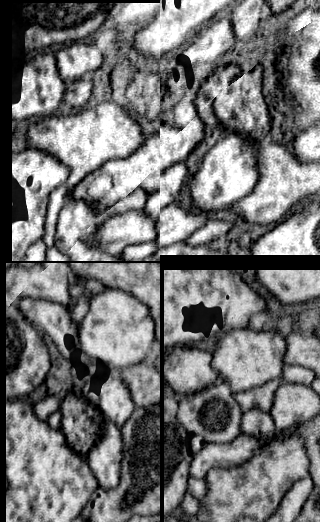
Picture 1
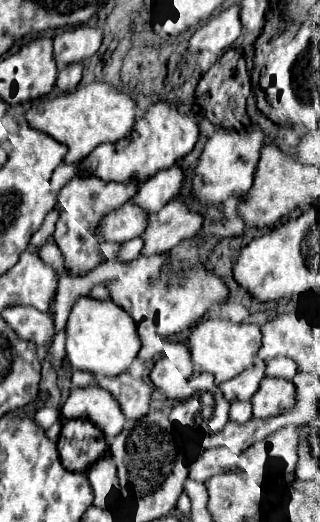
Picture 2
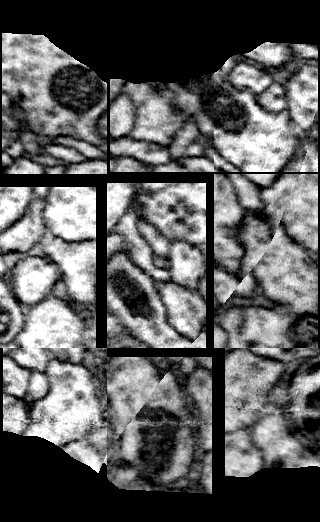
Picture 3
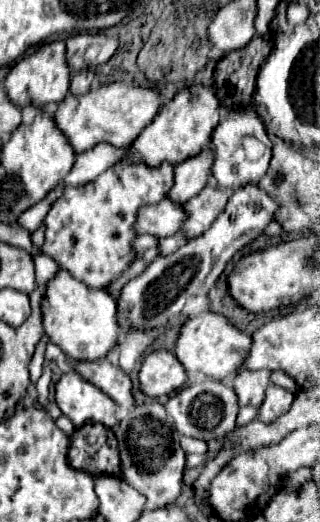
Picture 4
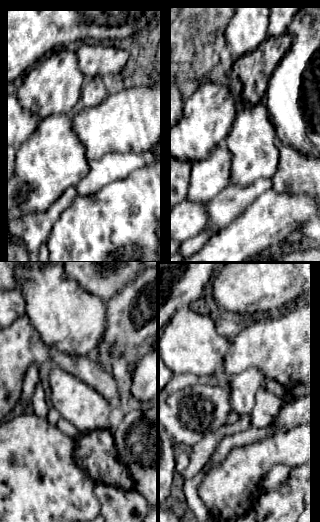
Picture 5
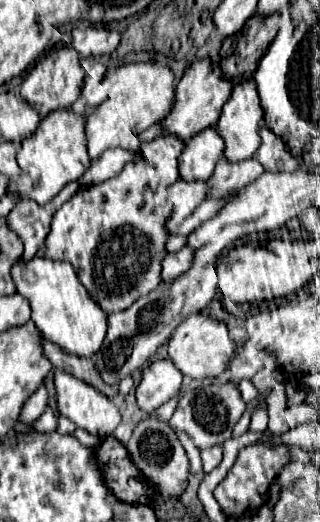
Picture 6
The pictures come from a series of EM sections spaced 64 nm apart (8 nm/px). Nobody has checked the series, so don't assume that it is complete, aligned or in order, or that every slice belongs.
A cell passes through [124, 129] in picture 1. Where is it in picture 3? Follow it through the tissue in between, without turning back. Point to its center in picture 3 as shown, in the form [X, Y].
[307, 204]

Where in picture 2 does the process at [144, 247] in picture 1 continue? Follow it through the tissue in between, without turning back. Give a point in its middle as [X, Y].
[127, 251]

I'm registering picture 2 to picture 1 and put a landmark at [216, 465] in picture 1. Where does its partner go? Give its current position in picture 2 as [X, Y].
[209, 471]

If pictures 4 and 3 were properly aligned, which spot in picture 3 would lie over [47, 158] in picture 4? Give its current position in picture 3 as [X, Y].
[262, 158]

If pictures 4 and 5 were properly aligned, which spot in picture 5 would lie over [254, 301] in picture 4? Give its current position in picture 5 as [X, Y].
[244, 304]

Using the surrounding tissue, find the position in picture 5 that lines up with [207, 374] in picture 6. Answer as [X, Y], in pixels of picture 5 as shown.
[193, 370]

